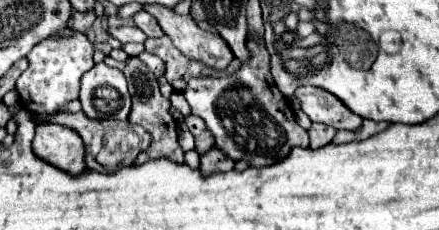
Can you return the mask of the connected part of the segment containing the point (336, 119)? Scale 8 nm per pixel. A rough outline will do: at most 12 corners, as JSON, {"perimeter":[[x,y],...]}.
{"perimeter":[[317,87],[295,91],[313,123],[359,131],[363,119]]}

